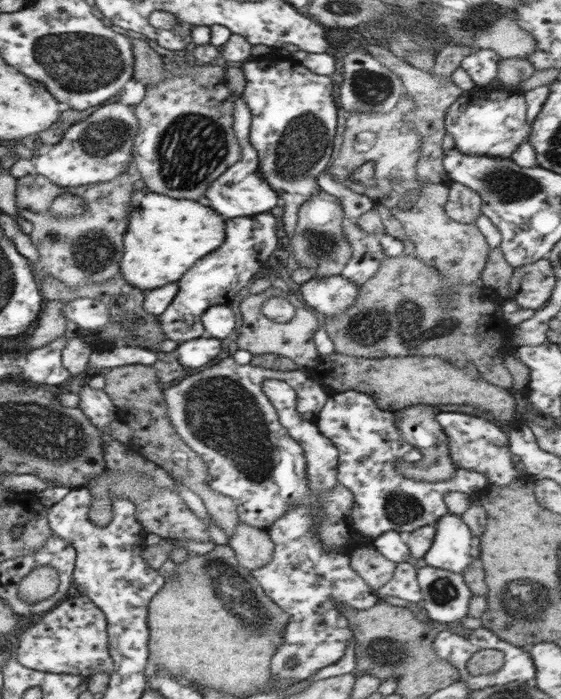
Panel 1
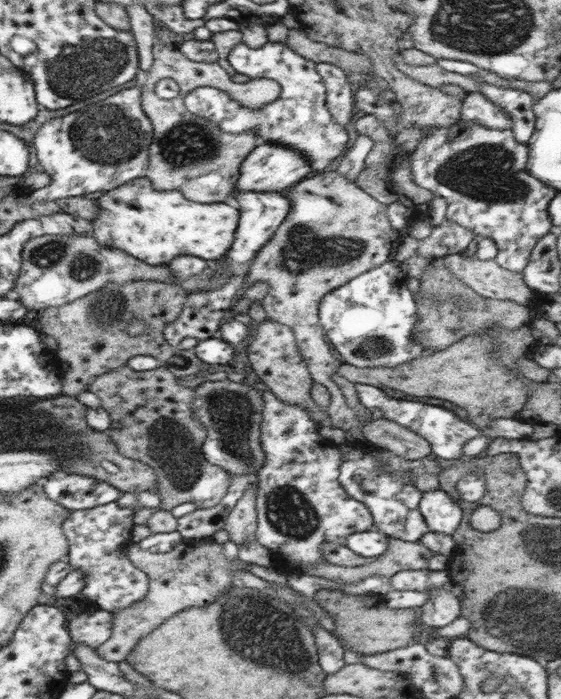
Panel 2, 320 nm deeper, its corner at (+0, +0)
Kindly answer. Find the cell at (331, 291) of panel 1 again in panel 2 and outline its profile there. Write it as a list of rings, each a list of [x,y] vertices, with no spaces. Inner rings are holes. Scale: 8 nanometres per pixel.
[[[391,259],[322,296],[318,306],[318,321],[324,330],[325,340],[339,352],[341,363],[362,368],[393,368],[415,356],[421,356],[423,348],[411,331],[418,322],[418,316],[413,294],[407,289],[407,278],[408,275],[399,268],[398,262]]]

